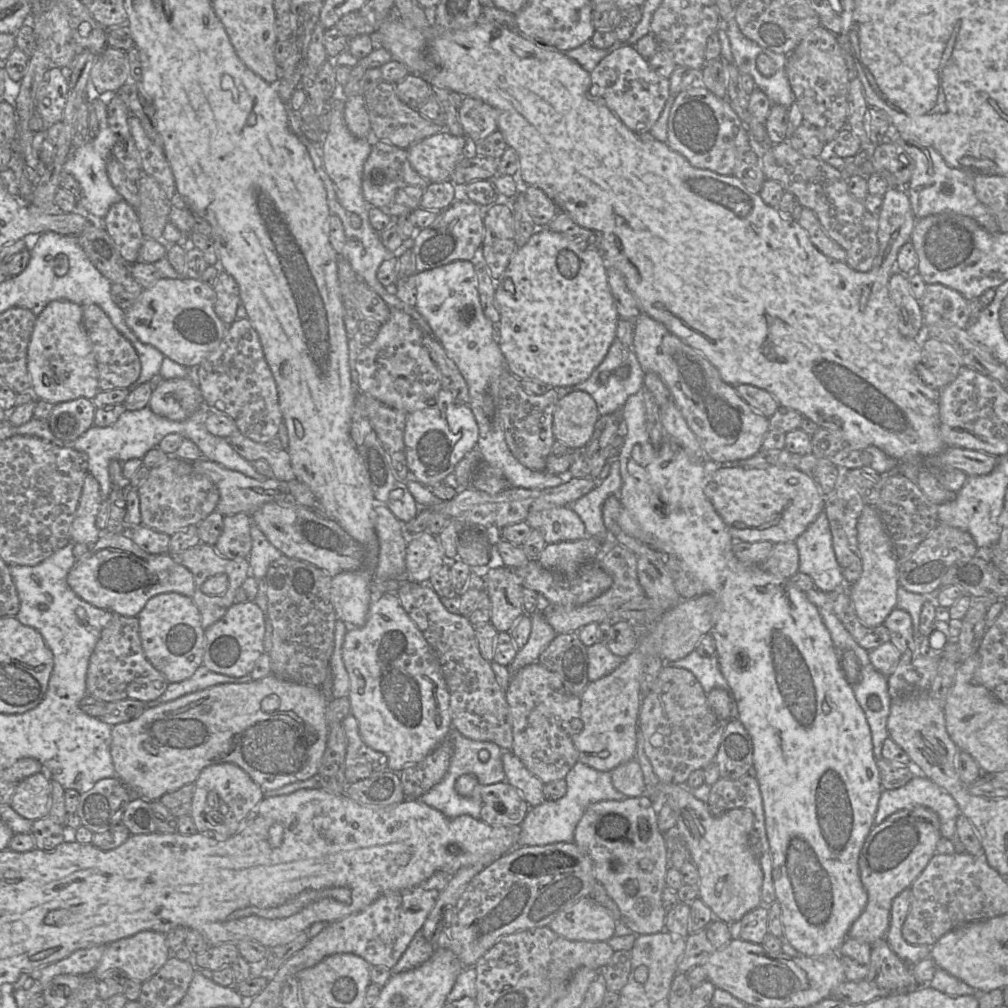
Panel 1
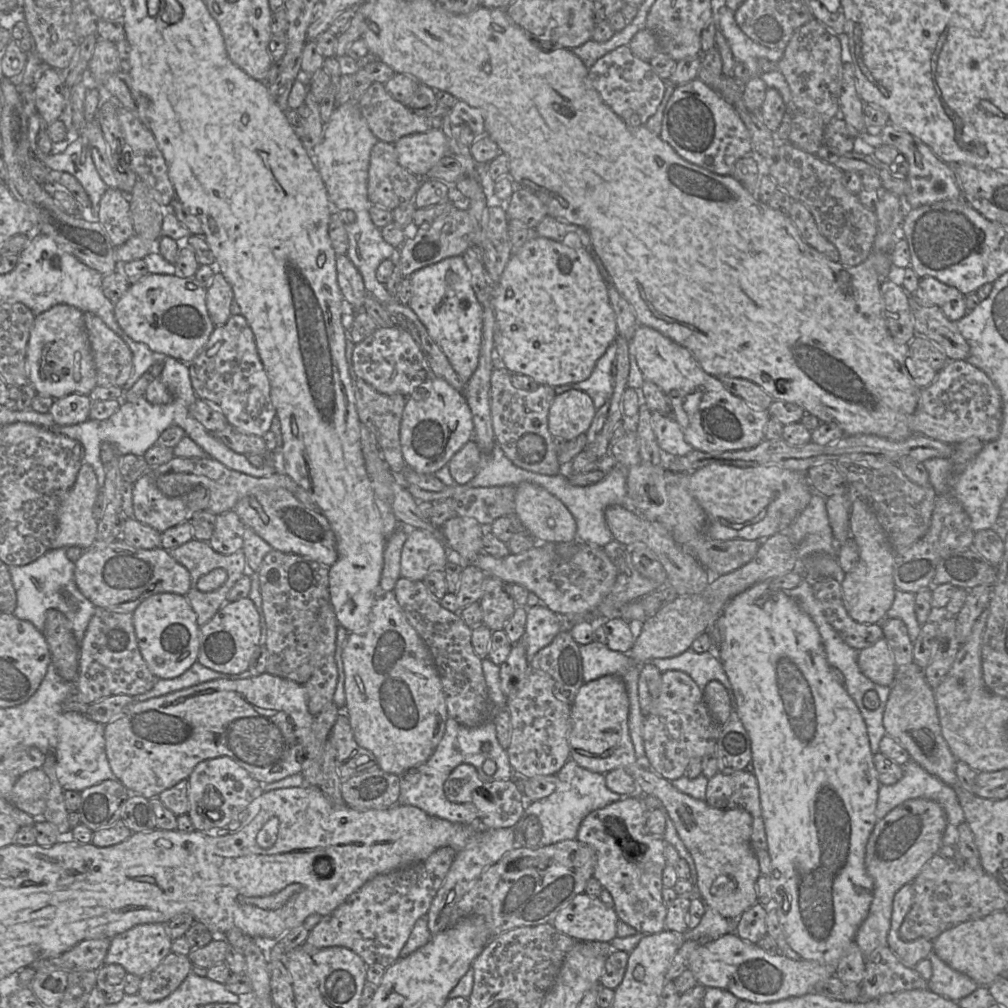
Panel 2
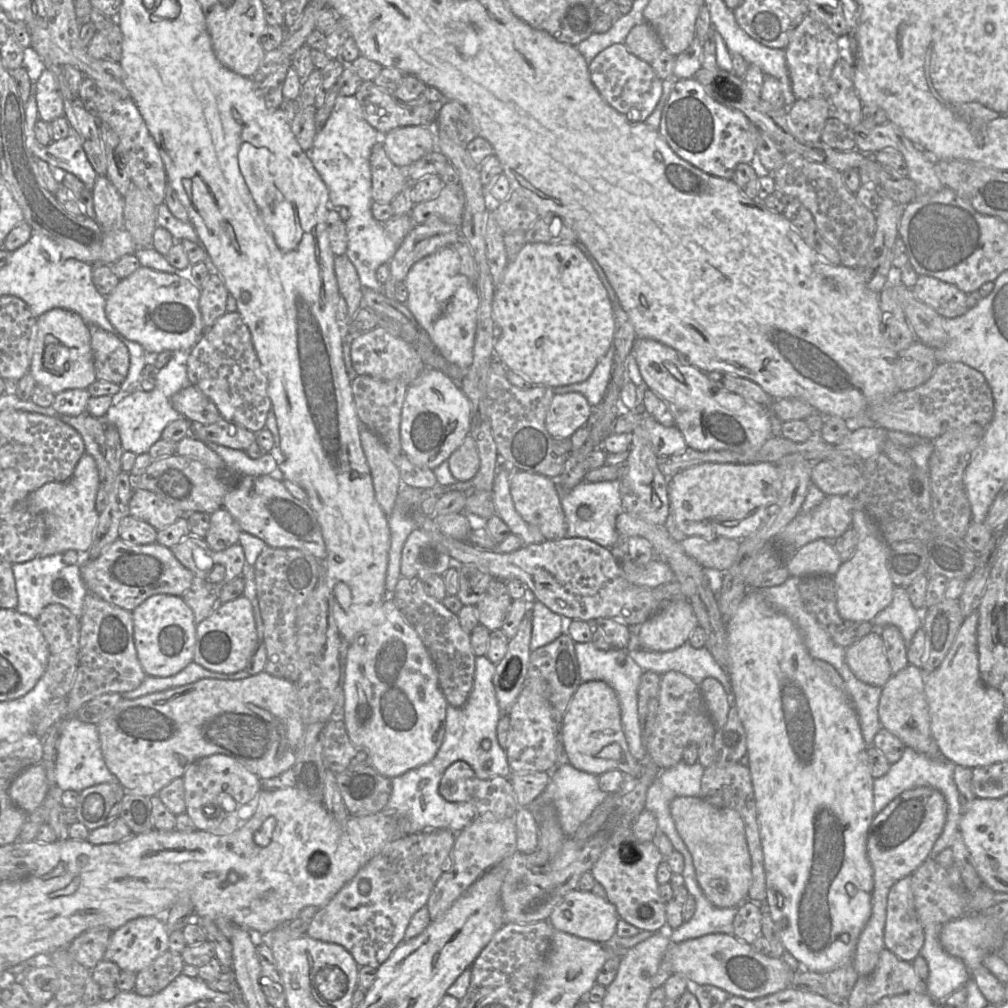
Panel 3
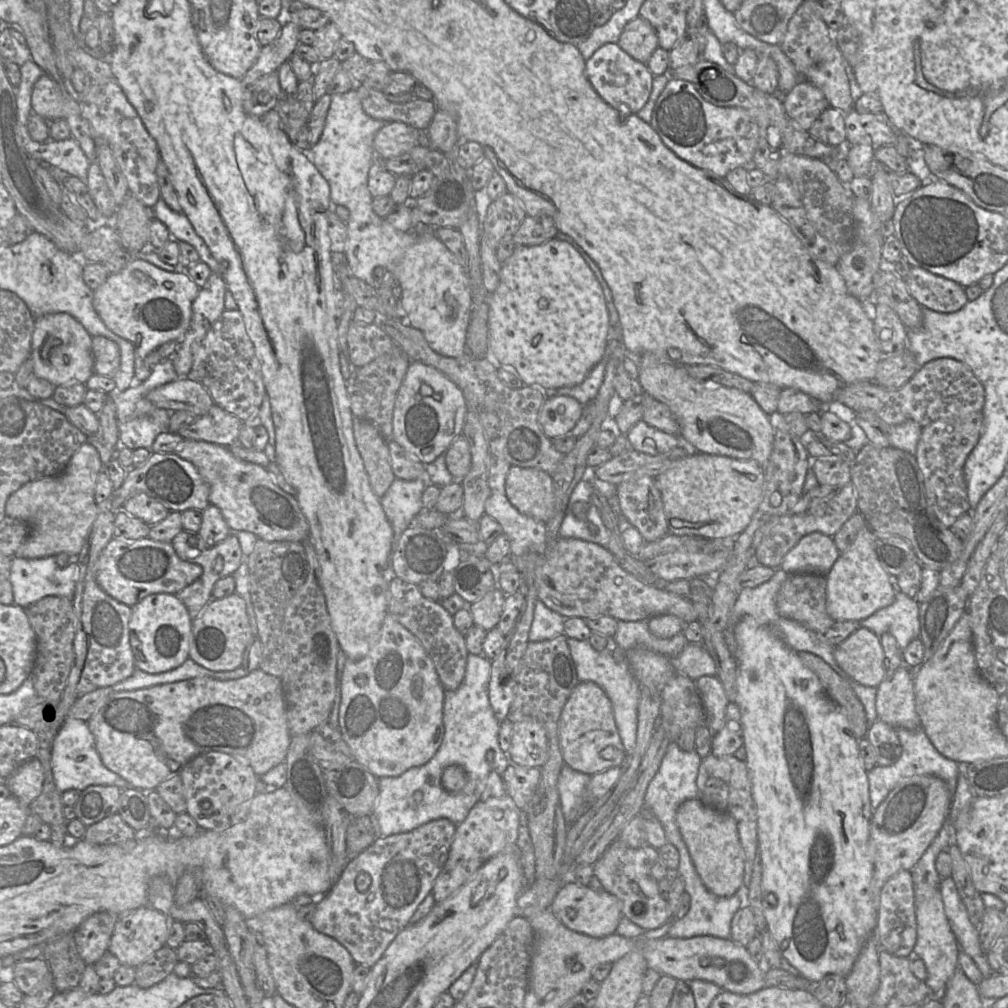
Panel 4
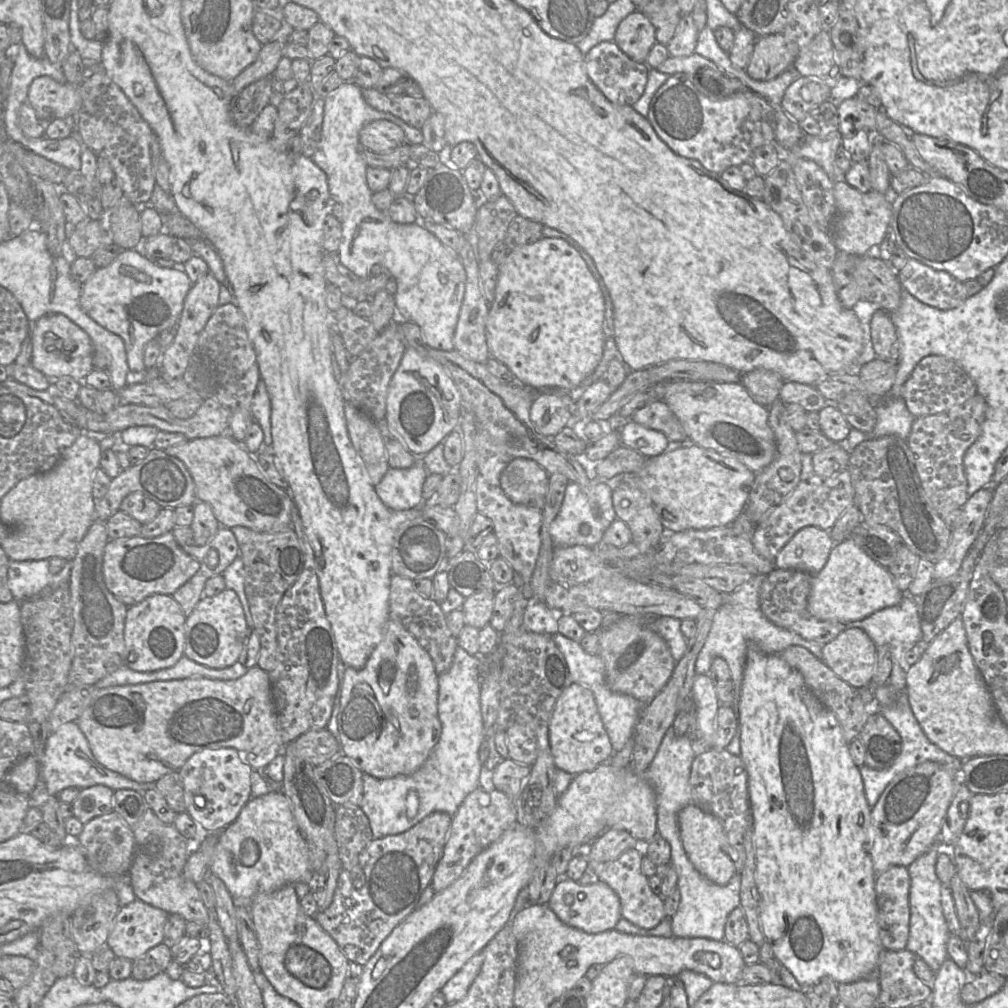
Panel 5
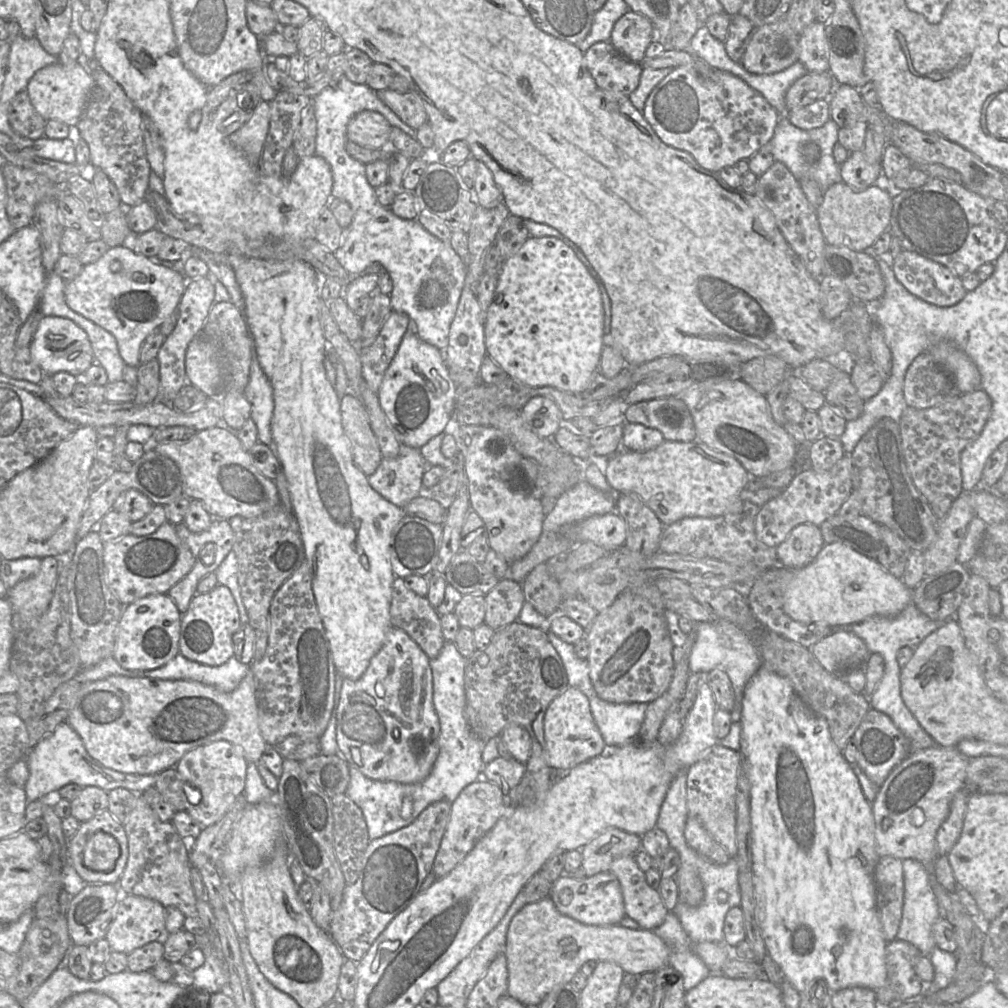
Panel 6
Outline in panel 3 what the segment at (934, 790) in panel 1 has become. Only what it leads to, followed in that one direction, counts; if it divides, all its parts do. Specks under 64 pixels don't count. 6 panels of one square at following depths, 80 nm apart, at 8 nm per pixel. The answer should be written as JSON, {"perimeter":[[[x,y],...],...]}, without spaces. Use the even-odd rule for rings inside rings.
{"perimeter":[[[905,746],[900,760],[890,765],[889,771],[882,777],[875,778],[873,782],[875,814],[881,812],[892,800],[902,792],[920,786],[928,786],[939,790],[947,802],[946,822],[942,834],[935,842],[930,858],[936,858],[945,848],[951,847],[952,840],[961,820],[961,805],[957,786],[953,776],[953,765],[944,758],[929,758],[928,756]]]}

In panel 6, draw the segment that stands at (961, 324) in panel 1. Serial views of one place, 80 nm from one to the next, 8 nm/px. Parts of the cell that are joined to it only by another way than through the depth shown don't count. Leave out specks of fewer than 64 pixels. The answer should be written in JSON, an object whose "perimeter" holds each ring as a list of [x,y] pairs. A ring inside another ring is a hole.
{"perimeter":[[[902,249],[891,261],[891,268],[896,279],[910,293],[940,307],[955,305],[963,299],[967,292],[962,285],[961,277],[957,276],[949,268],[912,251]]]}

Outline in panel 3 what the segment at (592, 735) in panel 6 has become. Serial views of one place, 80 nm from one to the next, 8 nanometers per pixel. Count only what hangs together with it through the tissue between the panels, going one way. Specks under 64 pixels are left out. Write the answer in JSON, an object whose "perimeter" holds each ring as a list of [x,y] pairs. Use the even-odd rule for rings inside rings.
{"perimeter":[[[592,680],[579,685],[563,718],[562,742],[568,762],[578,770],[599,776],[618,769],[632,779],[641,775],[642,764],[632,756],[622,728],[617,694],[604,681]]]}

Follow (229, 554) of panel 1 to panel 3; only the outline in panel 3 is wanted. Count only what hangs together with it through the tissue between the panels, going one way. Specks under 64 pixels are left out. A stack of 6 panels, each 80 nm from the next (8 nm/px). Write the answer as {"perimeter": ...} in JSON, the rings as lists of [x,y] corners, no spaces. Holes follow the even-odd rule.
{"perimeter":[[[223,507],[210,515],[210,527],[204,537],[214,551],[223,551],[239,542],[241,529],[229,511]]]}

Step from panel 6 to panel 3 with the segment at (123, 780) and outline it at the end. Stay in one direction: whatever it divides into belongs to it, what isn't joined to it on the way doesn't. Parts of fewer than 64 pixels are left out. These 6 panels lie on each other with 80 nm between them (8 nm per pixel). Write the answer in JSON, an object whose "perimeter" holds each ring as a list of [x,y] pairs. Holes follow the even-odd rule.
{"perimeter":[[[70,716],[63,722],[57,743],[55,777],[62,791],[73,790],[78,793],[101,783],[119,783],[102,756],[97,725],[82,722],[76,716]]]}

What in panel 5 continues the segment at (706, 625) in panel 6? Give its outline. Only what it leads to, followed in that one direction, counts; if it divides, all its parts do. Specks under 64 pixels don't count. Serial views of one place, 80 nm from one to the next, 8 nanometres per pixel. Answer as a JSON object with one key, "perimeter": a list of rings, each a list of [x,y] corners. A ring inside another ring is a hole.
{"perimeter":[[[753,575],[747,582],[729,594],[723,605],[716,610],[708,637],[696,659],[697,675],[708,674],[712,661],[716,657],[723,658],[730,669],[734,686],[732,708],[739,719],[739,701],[743,680],[746,654],[748,649],[756,648],[766,654],[779,654],[789,646],[802,646],[822,660],[822,647],[815,641],[809,641],[788,629],[776,626],[768,620],[760,607],[760,587],[765,576]]]}

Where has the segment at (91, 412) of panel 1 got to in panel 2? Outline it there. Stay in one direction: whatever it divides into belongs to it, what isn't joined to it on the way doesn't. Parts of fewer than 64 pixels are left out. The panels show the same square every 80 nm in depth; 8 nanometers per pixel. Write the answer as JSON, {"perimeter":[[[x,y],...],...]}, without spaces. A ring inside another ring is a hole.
{"perimeter":[[[72,393],[54,400],[48,412],[60,426],[79,424],[89,419],[91,401],[88,395]]]}

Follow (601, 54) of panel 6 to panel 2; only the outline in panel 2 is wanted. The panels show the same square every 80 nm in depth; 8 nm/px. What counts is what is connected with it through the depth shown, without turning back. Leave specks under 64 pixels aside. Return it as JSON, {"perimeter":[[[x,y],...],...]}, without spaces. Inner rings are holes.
{"perimeter":[[[622,45],[599,58],[589,68],[589,79],[602,100],[628,125],[644,127],[660,105],[666,81],[652,69],[648,61],[636,57],[628,45]]]}

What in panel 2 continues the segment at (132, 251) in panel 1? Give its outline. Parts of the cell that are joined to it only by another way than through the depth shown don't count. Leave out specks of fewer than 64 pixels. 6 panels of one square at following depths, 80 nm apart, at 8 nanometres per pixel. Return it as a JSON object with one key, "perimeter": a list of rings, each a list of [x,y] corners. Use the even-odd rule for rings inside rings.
{"perimeter":[[[108,187],[96,216],[115,247],[135,235],[128,197],[118,189]]]}

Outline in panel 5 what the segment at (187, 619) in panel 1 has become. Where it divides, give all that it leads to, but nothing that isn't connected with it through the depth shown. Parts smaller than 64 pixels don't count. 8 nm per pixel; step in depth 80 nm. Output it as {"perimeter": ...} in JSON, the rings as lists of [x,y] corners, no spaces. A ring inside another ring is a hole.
{"perimeter":[[[154,594],[128,607],[124,665],[139,672],[154,672],[175,665],[184,655],[185,622],[186,616],[172,595]]]}

